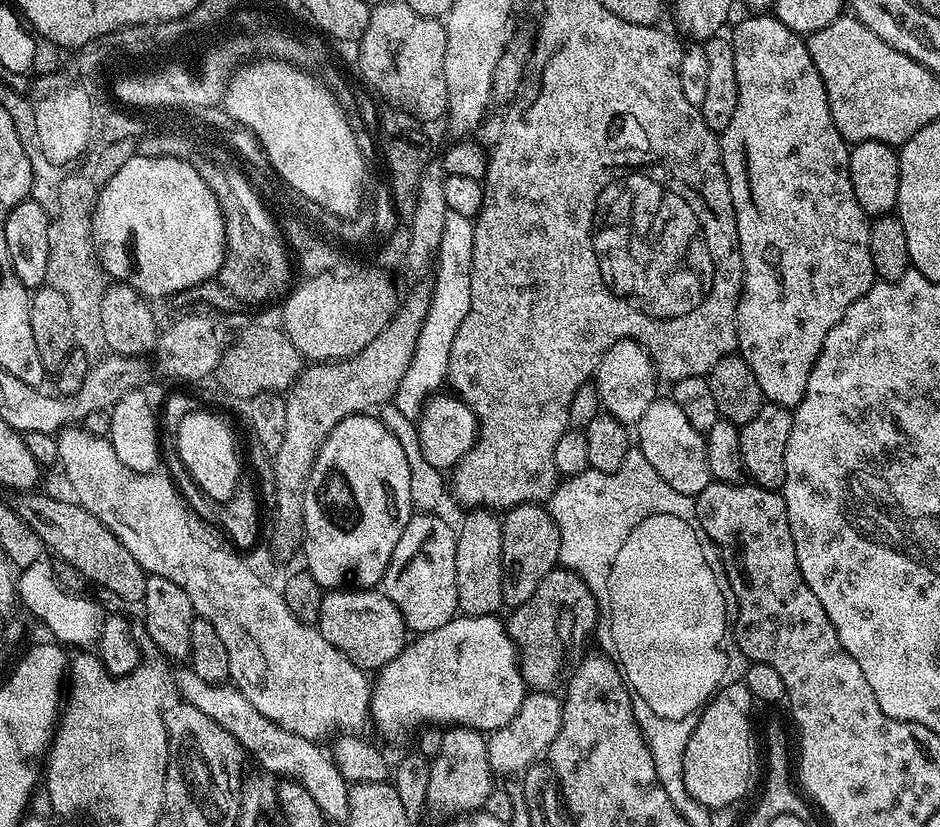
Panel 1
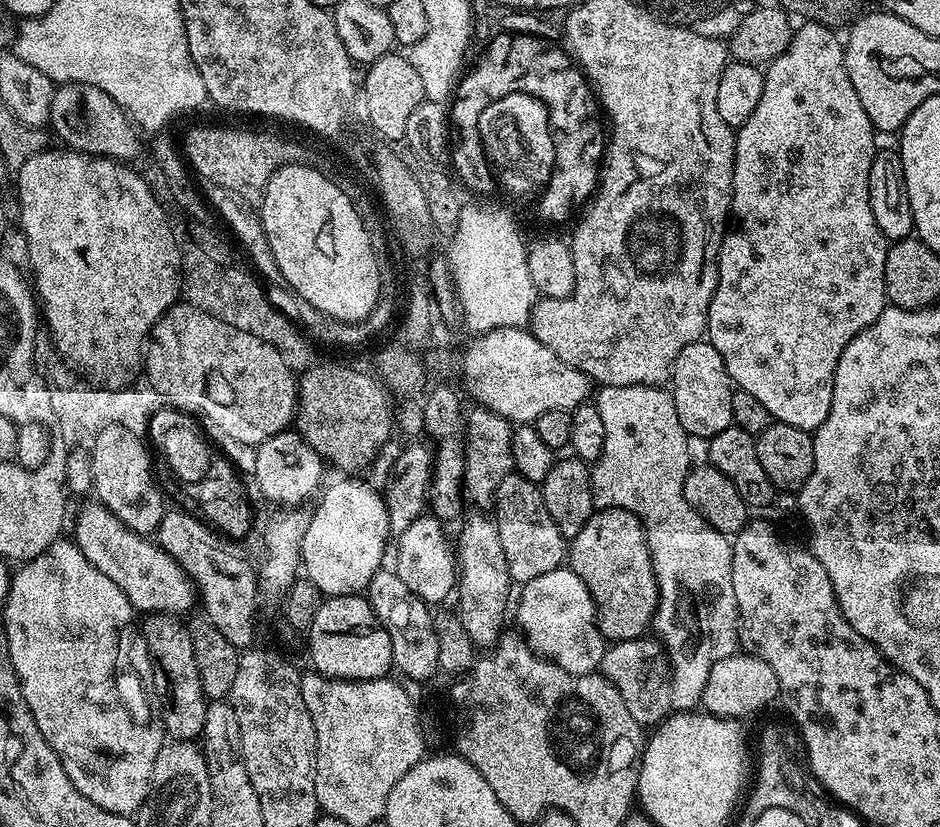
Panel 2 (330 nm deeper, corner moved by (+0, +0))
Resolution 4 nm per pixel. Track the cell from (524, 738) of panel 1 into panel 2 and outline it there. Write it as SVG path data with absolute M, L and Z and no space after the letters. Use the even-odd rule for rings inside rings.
M659 639L618 640L605 651L599 671L622 694L630 714L641 726L655 726L667 720L674 708L672 667L669 653Z

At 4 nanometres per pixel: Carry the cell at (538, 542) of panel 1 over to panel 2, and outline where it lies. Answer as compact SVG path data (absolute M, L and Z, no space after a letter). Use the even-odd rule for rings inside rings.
M514 470L506 478L502 478L502 486L498 486L495 508L494 519L509 563L509 574L517 585L526 585L541 574L550 574L550 570L565 563L566 538L560 533L554 518L550 518L550 510L546 510L541 485L527 480Z

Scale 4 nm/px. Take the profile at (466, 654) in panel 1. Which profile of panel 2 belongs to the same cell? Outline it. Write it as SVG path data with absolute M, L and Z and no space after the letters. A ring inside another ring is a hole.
M561 566L534 578L519 591L520 601L515 601L514 614L516 610L519 631L528 645L572 674L597 671L606 651L606 641L588 583L571 566Z

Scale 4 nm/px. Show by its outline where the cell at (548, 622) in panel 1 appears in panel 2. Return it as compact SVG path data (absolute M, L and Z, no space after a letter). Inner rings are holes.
M601 508L593 511L592 516L586 522L586 526L582 526L582 530L576 536L571 537L570 547L566 552L567 563L588 583L588 588L592 591L592 596L596 600L598 609L598 619L600 622L600 630L604 634L605 641L615 642L618 640L639 640L645 635L647 628L651 629L654 624L654 617L658 611L660 602L660 588L656 584L656 571L652 565L652 550L648 535L644 533L644 524L630 510L625 508Z

